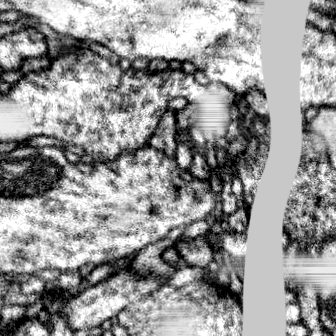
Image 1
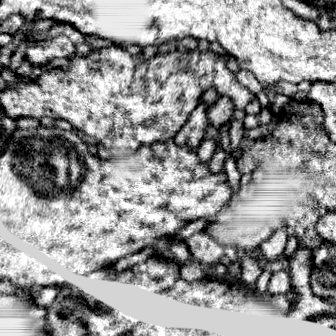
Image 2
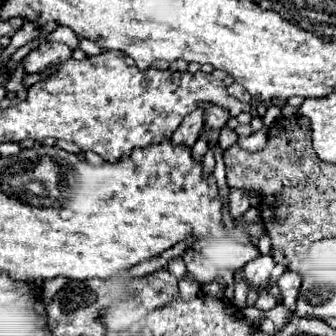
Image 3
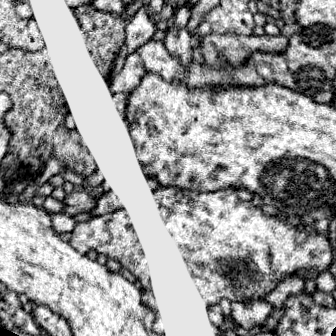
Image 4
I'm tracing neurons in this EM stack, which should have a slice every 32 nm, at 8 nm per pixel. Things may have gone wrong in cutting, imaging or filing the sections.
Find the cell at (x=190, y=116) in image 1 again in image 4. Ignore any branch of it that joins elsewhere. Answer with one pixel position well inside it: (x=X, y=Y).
(x=79, y=200)

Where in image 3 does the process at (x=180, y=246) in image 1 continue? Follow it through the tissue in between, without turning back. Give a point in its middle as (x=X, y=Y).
(x=202, y=270)

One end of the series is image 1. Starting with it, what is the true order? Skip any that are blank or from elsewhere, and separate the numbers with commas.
1, 2, 3, 4

